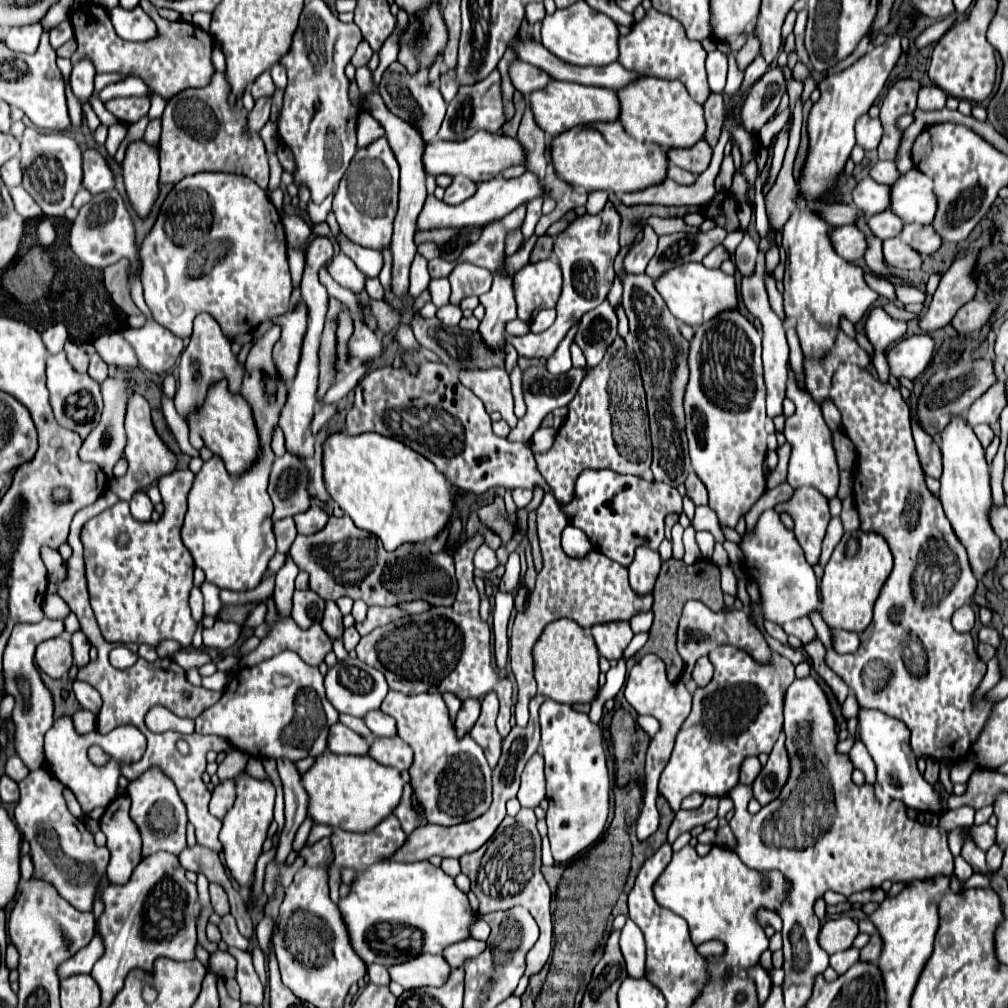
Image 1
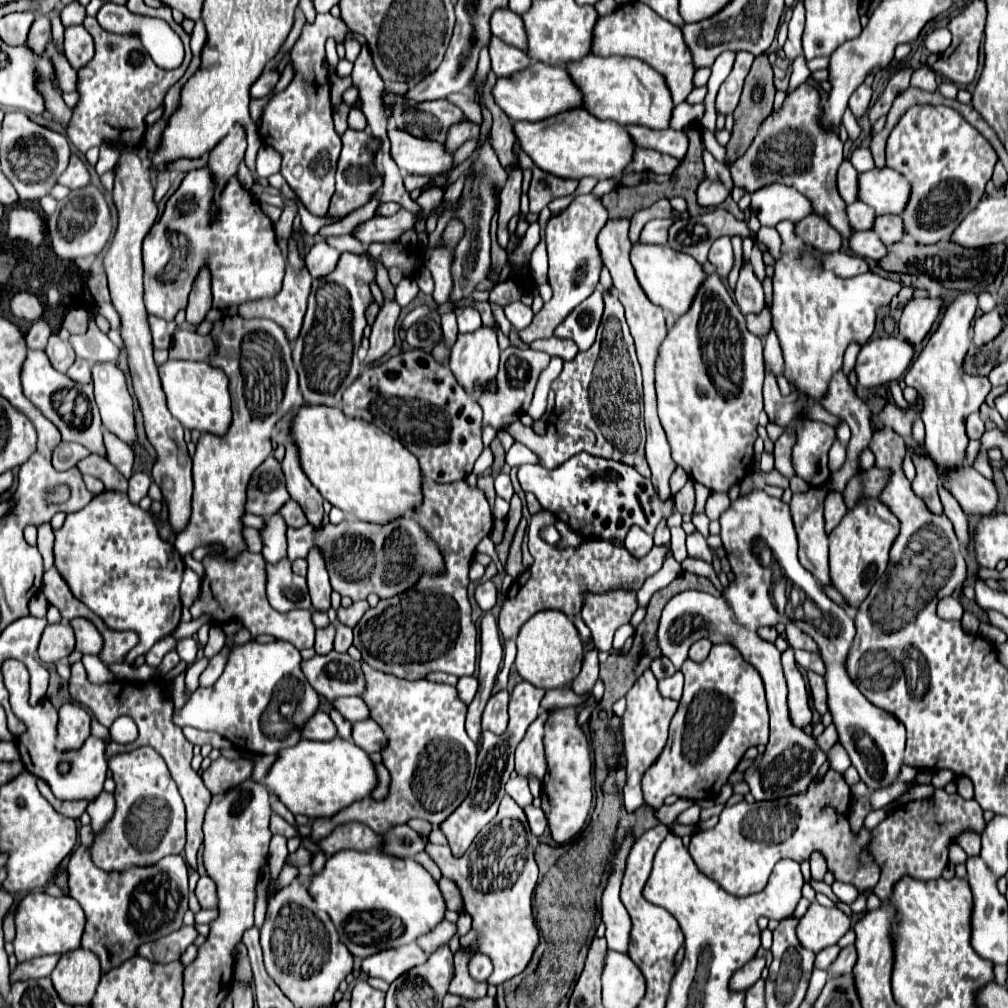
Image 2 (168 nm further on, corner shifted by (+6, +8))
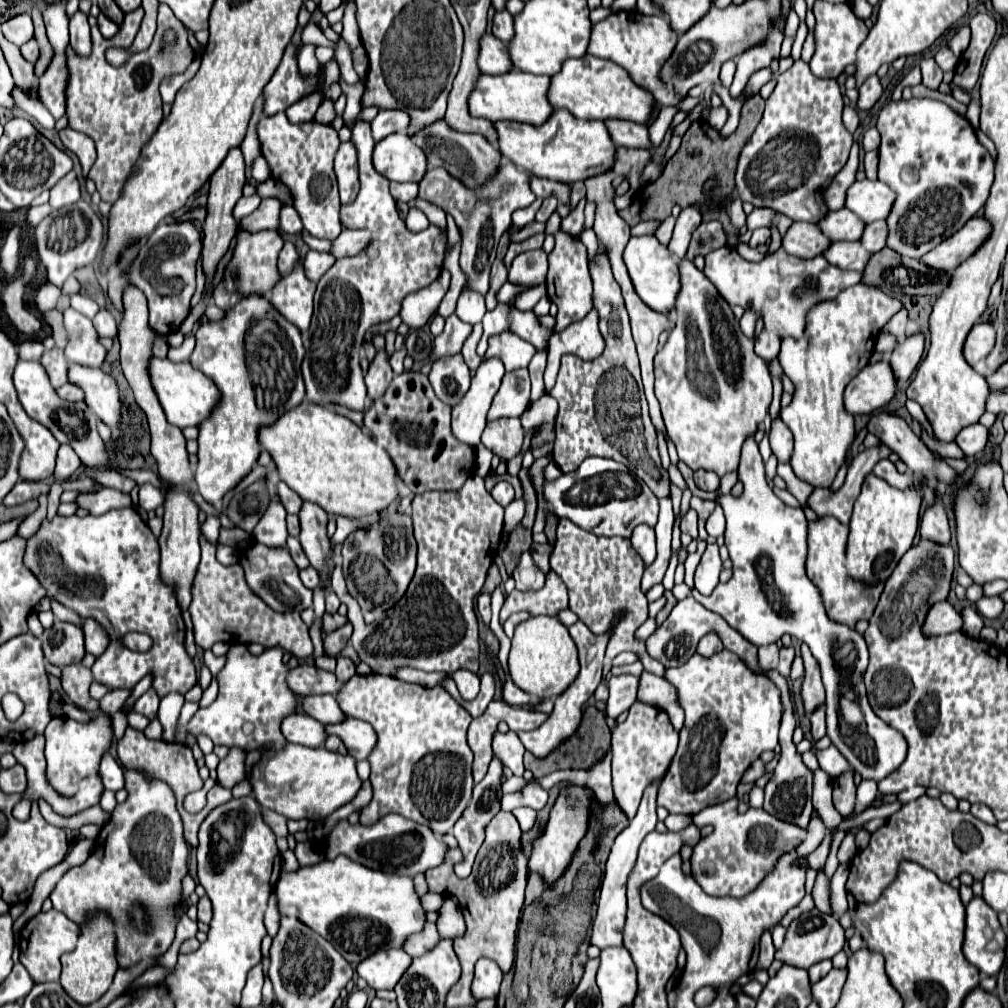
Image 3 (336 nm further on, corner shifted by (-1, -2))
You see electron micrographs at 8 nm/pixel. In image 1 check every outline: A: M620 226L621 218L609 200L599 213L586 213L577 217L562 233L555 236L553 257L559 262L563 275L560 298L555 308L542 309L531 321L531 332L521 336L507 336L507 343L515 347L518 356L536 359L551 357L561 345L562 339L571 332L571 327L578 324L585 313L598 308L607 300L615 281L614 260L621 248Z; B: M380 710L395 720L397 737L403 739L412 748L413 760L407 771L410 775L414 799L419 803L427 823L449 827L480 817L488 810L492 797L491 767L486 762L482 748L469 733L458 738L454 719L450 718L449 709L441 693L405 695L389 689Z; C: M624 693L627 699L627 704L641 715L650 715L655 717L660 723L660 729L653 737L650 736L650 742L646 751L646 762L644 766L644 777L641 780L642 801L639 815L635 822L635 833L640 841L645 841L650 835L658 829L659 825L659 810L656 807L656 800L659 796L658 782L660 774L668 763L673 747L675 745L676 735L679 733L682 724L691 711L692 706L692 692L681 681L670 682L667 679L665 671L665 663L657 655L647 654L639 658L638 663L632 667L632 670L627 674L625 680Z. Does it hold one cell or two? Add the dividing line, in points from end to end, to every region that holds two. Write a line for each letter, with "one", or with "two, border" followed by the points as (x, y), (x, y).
A: two, border (555, 308), (556, 314), (553, 323), (544, 330), (531, 332)
B: one
C: one

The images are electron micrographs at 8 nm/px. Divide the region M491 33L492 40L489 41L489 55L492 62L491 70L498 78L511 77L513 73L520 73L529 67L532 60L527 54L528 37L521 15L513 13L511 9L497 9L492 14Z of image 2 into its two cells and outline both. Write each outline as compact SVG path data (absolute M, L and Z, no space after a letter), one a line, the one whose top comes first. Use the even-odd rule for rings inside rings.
M509 8L497 9L492 14L490 25L493 36L499 37L508 45L528 52L528 37L521 15L513 13Z
M492 36L492 40L489 41L489 53L492 62L491 70L498 78L511 77L513 73L520 73L532 62L527 52L508 45L495 36Z

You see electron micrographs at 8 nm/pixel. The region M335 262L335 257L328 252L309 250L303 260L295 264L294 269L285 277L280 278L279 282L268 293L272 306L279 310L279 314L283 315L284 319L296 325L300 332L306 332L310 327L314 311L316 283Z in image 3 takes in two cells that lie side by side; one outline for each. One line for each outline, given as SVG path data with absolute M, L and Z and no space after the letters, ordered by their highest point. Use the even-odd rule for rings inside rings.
M309 250L301 262L307 279L314 281L316 284L323 274L332 267L336 260L335 257L328 252Z
M302 262L295 267L268 293L270 303L284 319L296 325L300 332L308 331L314 311L316 284L307 279Z

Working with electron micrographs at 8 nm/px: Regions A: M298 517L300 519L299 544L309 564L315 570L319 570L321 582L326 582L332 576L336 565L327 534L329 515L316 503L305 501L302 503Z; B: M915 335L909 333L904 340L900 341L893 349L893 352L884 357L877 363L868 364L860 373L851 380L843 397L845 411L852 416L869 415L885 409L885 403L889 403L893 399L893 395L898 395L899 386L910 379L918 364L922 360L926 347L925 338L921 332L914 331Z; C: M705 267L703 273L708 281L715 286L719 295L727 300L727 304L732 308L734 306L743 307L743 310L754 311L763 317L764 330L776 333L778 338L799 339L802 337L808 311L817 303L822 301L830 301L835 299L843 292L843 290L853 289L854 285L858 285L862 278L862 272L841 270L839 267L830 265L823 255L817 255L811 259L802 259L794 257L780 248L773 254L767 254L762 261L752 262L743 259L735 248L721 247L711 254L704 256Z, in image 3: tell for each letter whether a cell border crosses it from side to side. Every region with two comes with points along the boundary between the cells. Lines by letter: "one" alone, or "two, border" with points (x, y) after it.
A: one
B: two, border (887, 357), (895, 384), (898, 387)
C: one

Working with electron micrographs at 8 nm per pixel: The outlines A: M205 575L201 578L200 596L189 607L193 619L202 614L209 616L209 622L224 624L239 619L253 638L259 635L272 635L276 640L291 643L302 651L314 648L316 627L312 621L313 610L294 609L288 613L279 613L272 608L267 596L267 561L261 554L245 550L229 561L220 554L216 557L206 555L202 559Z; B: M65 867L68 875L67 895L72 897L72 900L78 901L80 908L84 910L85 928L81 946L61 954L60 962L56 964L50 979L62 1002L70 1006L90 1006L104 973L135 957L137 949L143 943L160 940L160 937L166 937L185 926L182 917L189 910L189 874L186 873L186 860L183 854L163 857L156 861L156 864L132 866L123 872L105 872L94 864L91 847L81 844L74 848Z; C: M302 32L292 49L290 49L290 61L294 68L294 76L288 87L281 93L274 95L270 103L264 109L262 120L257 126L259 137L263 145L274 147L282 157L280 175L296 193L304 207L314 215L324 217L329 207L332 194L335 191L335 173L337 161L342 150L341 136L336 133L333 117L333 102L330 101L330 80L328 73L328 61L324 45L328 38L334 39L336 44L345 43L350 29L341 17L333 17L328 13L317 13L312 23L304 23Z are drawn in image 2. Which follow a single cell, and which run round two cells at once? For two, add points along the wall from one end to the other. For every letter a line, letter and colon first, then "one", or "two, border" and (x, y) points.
A: one
B: two, border (81, 945), (83, 948), (90, 950), (99, 960), (100, 970), (103, 973)
C: one

